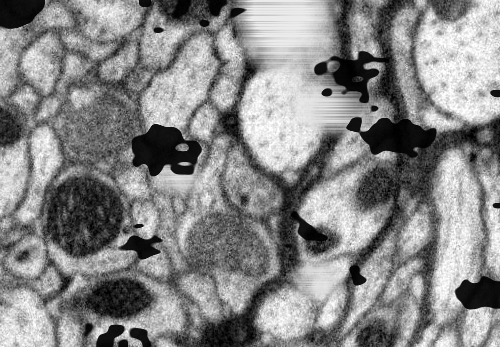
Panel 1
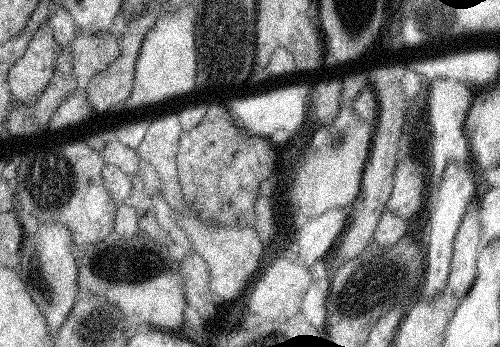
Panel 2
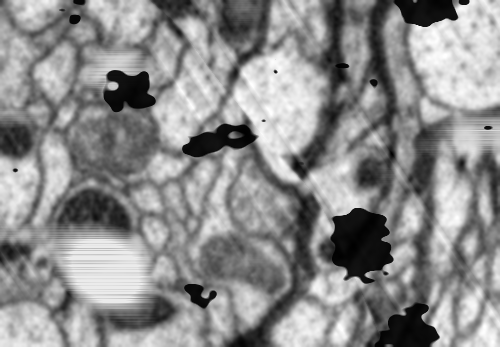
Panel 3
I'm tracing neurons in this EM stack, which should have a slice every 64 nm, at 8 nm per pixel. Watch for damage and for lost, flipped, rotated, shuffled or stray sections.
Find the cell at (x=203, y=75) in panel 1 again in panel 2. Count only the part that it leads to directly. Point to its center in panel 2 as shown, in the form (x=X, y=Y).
(x=166, y=76)

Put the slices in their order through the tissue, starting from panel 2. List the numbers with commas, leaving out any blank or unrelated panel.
2, 3, 1

